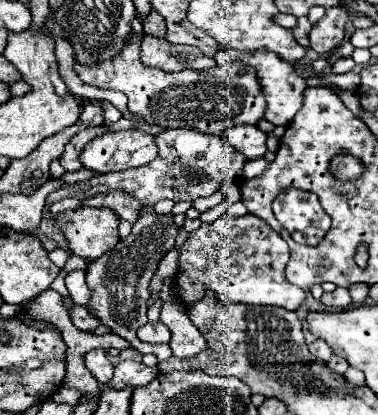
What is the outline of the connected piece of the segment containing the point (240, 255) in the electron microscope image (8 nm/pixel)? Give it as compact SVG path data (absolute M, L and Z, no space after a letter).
M221 215L213 223L203 223L197 231L191 233L191 237L181 247L179 255L179 269L175 275L175 287L177 297L185 305L193 305L195 299L203 297L205 289L213 289L223 303L245 303L245 305L281 305L289 311L295 311L305 301L305 291L299 287L293 287L285 279L285 265L289 261L289 247L287 243L259 217L255 215L243 215L243 217L231 217Z

